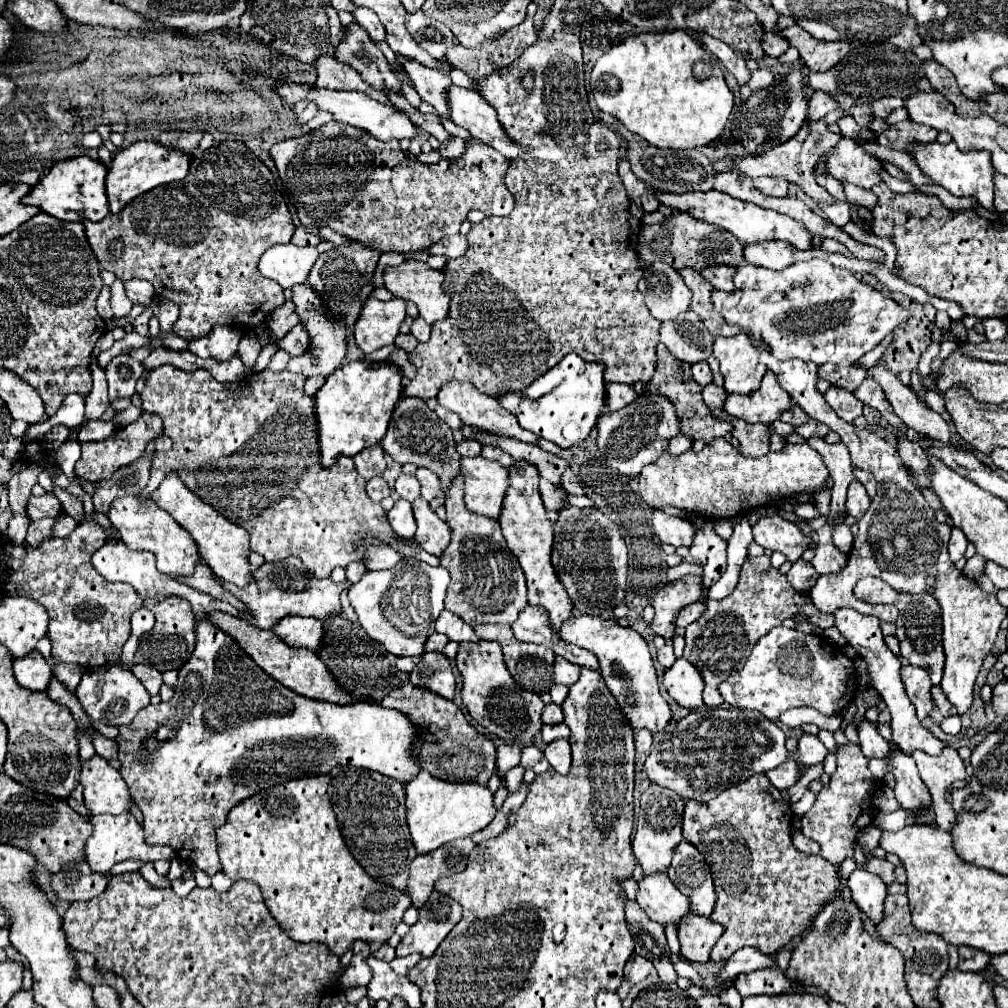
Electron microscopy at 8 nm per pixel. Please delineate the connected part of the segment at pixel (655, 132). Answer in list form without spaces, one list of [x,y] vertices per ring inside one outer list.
[[[659,31],[659,33],[639,33],[633,35],[629,39],[625,39],[621,45],[613,47],[609,53],[605,53],[593,67],[591,71],[591,87],[593,87],[593,95],[595,95],[595,103],[603,113],[615,115],[629,131],[641,135],[643,139],[647,139],[651,145],[657,145],[659,149],[695,149],[695,147],[705,147],[709,143],[713,143],[721,133],[723,127],[731,115],[733,109],[733,91],[727,87],[721,65],[719,63],[707,63],[707,55],[711,55],[697,39],[693,39],[687,31]]]

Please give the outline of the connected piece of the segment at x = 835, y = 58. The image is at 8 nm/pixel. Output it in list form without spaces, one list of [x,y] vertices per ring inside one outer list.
[[[793,25],[781,31],[781,35],[799,51],[803,63],[811,71],[829,71],[849,53],[849,43],[845,41],[821,41],[809,35],[803,27]]]

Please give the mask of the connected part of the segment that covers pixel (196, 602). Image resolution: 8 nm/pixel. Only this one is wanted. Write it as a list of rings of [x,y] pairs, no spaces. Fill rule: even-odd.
[[[107,539],[107,543],[93,553],[93,567],[107,579],[107,581],[125,581],[129,585],[135,587],[135,591],[141,595],[141,597],[165,597],[165,595],[179,595],[183,599],[187,599],[191,605],[193,605],[193,613],[197,617],[203,617],[205,613],[209,611],[225,611],[229,615],[239,615],[239,611],[227,603],[227,601],[219,601],[219,599],[213,599],[209,597],[207,593],[201,593],[189,585],[183,585],[183,583],[177,583],[173,577],[165,577],[163,573],[157,571],[155,567],[155,557],[153,553],[149,551],[133,551],[129,549],[125,543],[121,543],[119,539]]]

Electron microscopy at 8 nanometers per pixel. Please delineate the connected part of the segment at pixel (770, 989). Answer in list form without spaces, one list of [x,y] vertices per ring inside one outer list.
[[[759,969],[753,973],[739,973],[735,977],[735,989],[741,997],[749,995],[777,995],[777,993],[789,993],[791,981],[785,977],[785,973],[777,969]]]

